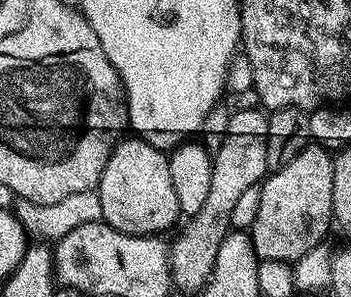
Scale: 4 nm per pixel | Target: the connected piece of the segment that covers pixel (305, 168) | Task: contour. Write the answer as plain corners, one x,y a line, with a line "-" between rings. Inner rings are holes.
309,143
306,148
304,148
301,152
298,153
297,158
293,159
286,164
285,167
281,169
274,170
263,182
260,186
261,189
261,202
260,206
257,209
257,216
254,219
254,223
252,223
249,230
249,238
251,240
252,252
259,258
260,260
266,262
282,262
282,263
296,263
305,256
311,249
315,248
319,244
322,244
326,238
325,235
330,227
333,225
334,218
334,209
332,207
332,199
333,199
333,175
335,174
335,164
334,158
324,146
321,146
317,143

